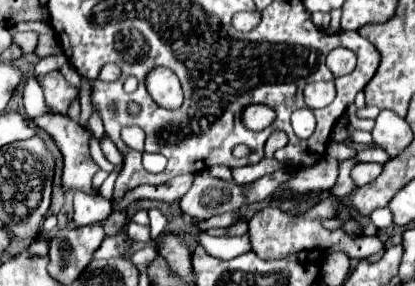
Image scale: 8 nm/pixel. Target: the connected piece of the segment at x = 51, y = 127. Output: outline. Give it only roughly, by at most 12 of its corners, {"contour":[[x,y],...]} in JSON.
{"contour":[[68,116],[34,122],[64,156],[62,186],[92,190],[98,164],[88,150],[88,130]]}

